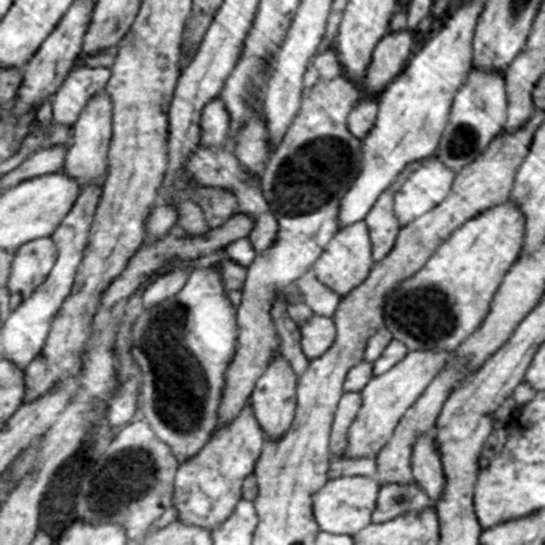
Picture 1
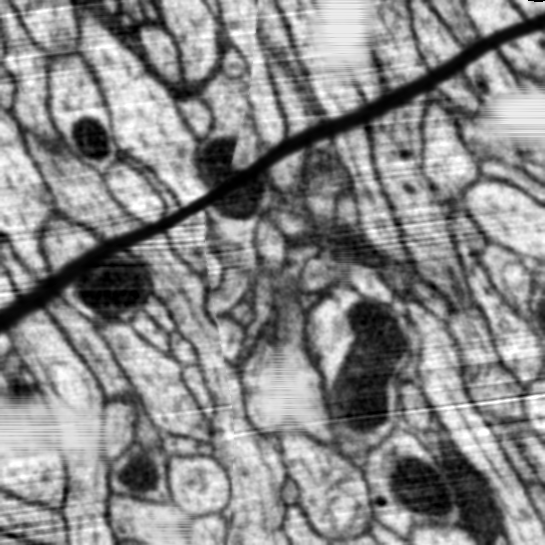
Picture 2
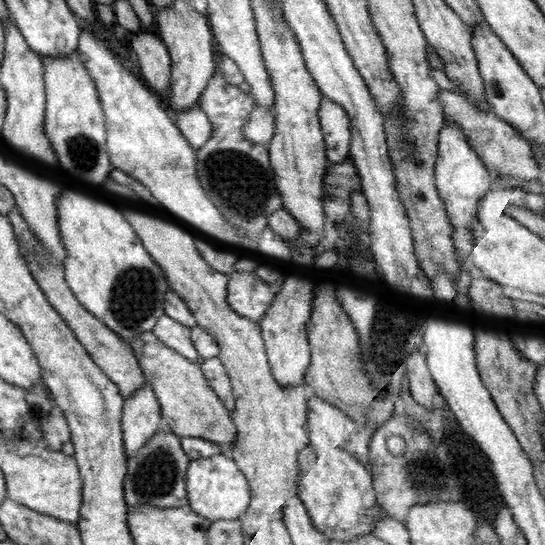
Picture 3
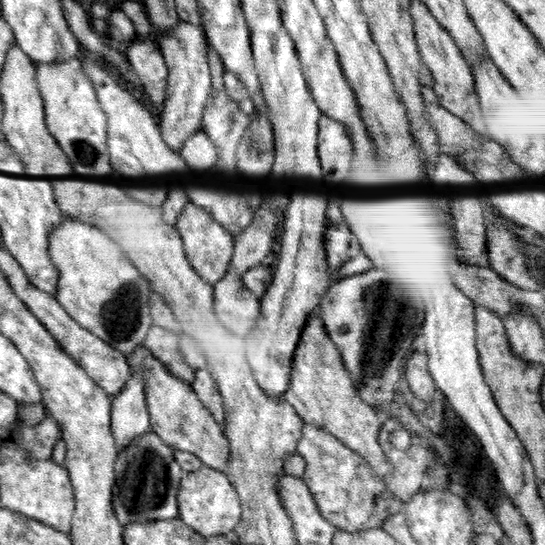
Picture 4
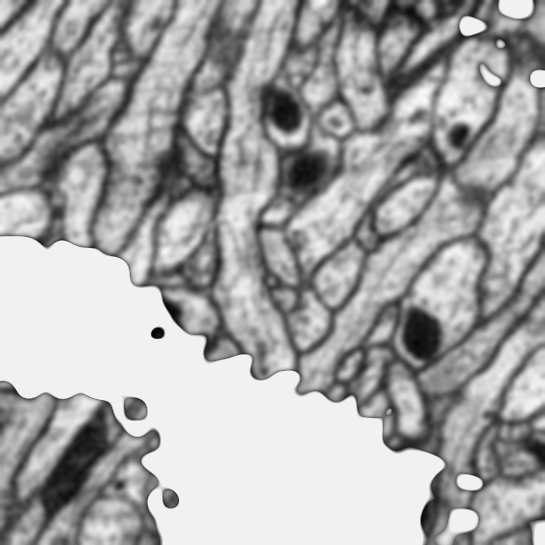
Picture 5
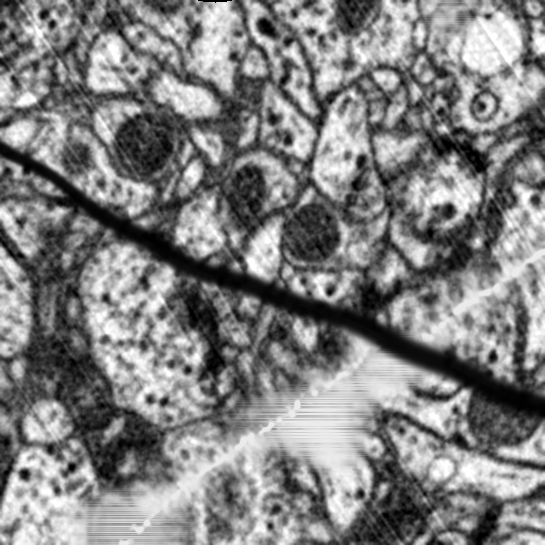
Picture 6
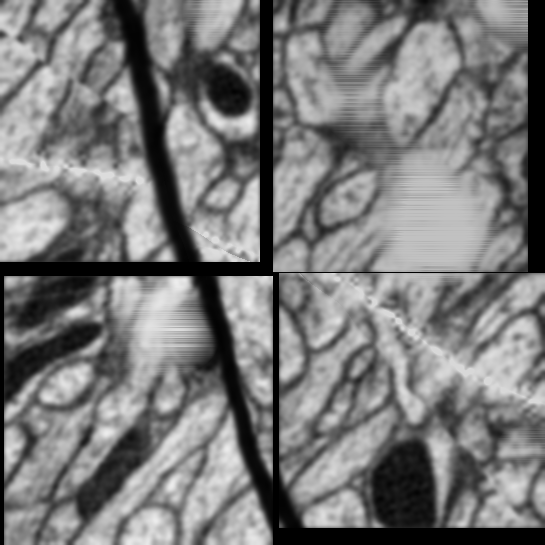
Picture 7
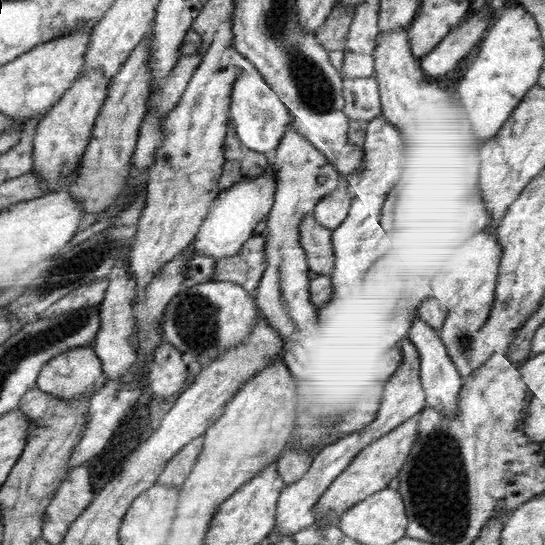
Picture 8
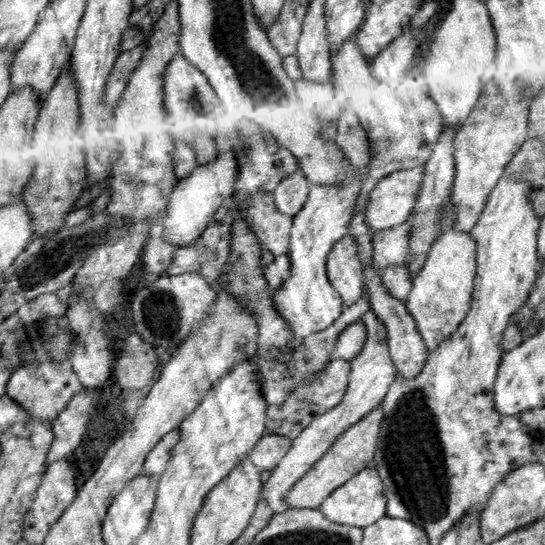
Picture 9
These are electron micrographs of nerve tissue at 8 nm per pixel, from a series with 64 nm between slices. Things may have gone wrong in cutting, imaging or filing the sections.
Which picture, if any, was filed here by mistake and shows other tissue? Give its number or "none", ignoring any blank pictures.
6

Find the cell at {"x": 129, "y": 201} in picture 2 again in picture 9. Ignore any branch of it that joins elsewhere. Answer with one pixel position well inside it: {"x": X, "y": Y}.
{"x": 393, "y": 200}

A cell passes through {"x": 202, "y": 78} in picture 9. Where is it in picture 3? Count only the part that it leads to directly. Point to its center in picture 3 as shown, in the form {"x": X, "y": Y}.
{"x": 333, "y": 123}

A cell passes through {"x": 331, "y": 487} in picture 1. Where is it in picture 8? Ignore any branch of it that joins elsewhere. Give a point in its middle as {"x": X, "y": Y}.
{"x": 381, "y": 521}

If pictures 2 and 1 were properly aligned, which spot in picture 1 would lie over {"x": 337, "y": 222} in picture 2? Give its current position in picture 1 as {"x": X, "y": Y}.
{"x": 199, "y": 221}

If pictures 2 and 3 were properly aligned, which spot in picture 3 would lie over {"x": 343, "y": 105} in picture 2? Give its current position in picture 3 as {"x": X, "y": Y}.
{"x": 335, "y": 73}

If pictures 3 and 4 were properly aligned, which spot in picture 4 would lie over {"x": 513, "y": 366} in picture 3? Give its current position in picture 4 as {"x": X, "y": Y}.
{"x": 512, "y": 362}

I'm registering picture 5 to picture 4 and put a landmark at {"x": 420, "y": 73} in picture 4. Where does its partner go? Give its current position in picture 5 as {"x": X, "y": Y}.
{"x": 123, "y": 52}

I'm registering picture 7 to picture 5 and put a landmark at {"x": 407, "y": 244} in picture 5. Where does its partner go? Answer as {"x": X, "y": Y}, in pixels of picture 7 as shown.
{"x": 359, "y": 233}

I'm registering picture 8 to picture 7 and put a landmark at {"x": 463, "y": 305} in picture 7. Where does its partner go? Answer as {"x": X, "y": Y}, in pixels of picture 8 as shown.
{"x": 519, "y": 319}

